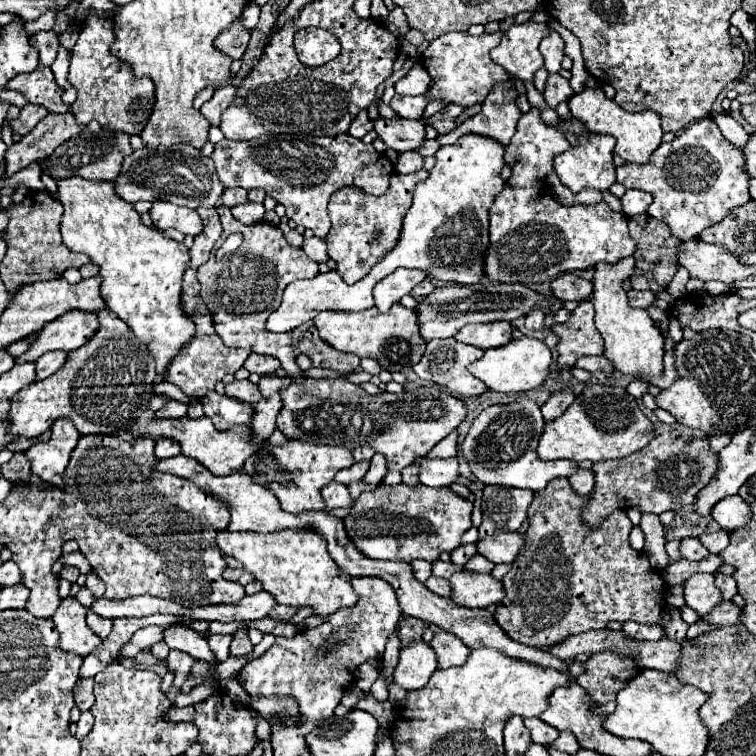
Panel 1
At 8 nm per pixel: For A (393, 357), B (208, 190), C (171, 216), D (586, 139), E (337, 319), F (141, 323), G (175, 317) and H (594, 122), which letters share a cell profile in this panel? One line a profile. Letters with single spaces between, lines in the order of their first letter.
A E
B
C
D
F G
H

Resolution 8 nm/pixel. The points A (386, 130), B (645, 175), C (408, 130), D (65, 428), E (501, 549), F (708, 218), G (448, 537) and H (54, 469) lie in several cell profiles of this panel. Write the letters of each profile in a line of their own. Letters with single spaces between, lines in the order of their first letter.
A C
B F
D H
E
G

